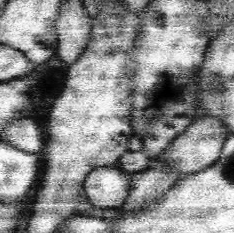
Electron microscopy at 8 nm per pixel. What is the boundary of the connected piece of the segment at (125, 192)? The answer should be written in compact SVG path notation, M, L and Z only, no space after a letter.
M118 166L96 168L88 174L84 190L90 202L98 208L122 208L132 190L130 180L132 178Z

